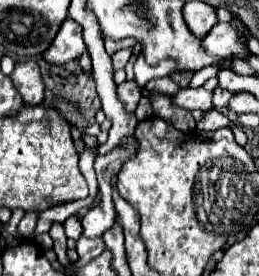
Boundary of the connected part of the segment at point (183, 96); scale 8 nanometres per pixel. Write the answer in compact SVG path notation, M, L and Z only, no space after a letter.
M202 87L198 89L180 89L174 95L174 105L186 109L186 111L194 111L194 109L212 109L212 93L204 91Z

